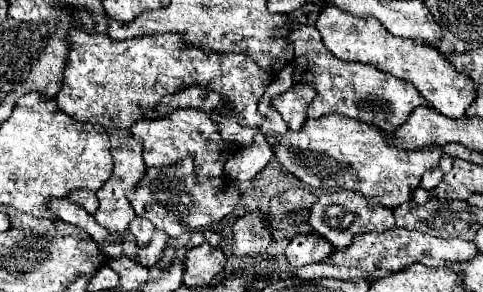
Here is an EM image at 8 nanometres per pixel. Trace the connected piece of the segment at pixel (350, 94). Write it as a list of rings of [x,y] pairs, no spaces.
[[[296,24],[294,28],[286,30],[286,40],[292,44],[294,62],[298,64],[298,72],[294,72],[294,84],[314,86],[316,90],[314,100],[308,104],[308,118],[320,118],[324,114],[336,112],[366,124],[374,124],[384,132],[392,132],[396,124],[402,124],[416,106],[426,104],[426,100],[422,100],[410,82],[380,72],[372,64],[344,62],[334,58],[322,44],[322,38],[314,26]]]

